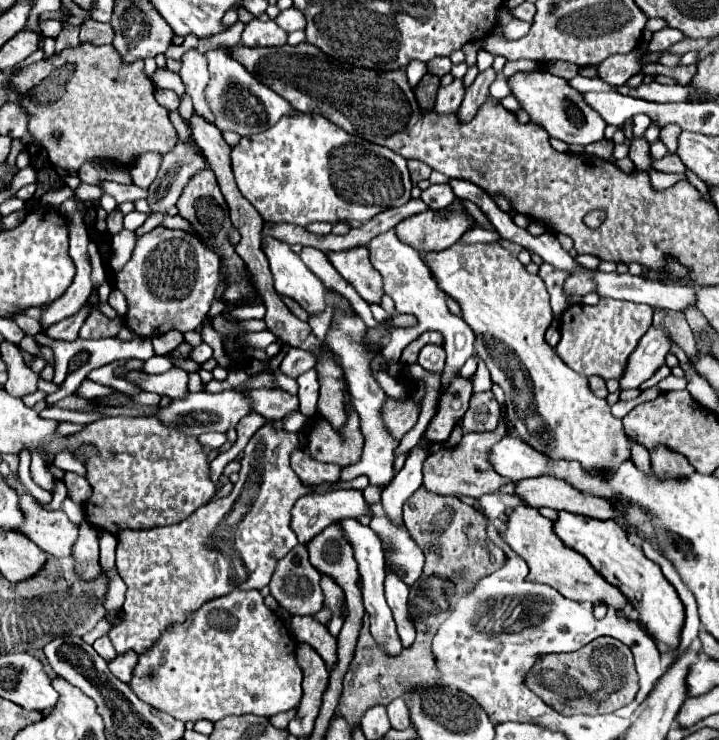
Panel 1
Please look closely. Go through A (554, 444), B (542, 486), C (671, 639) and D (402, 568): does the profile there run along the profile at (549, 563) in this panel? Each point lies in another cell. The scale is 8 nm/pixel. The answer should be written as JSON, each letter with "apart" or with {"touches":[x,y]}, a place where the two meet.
{"A":"apart","B":{"touches":[532,506]},"C":{"touches":[590,564]},"D":"apart"}

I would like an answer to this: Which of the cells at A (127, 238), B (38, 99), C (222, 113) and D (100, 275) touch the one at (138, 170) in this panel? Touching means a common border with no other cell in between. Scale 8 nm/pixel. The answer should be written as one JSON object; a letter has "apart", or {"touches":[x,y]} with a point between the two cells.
{"A":"apart","B":{"touches":[143,154]},"C":"apart","D":"apart"}

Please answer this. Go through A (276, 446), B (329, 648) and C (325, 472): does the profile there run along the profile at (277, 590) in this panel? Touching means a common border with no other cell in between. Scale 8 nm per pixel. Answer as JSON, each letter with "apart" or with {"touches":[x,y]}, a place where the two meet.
{"A":{"touches":[279,560]},"B":{"touches":[303,615]},"C":"apart"}

